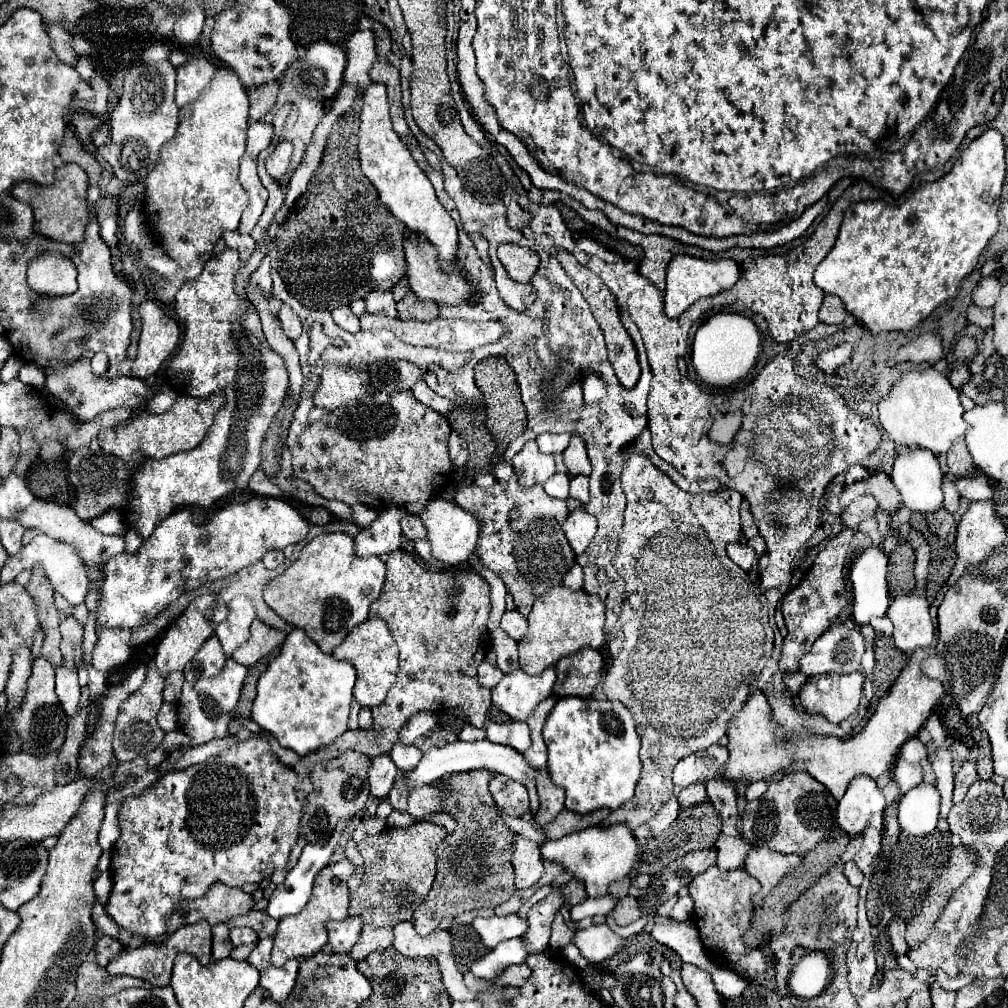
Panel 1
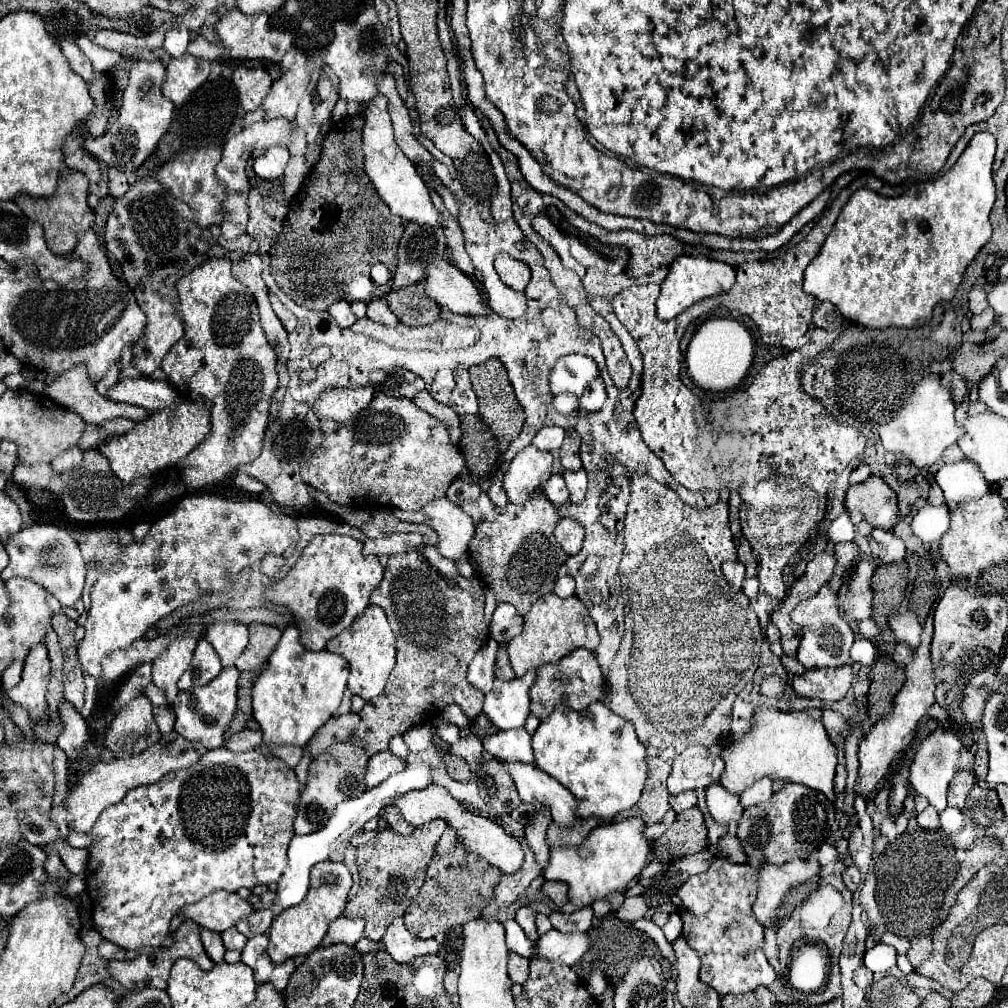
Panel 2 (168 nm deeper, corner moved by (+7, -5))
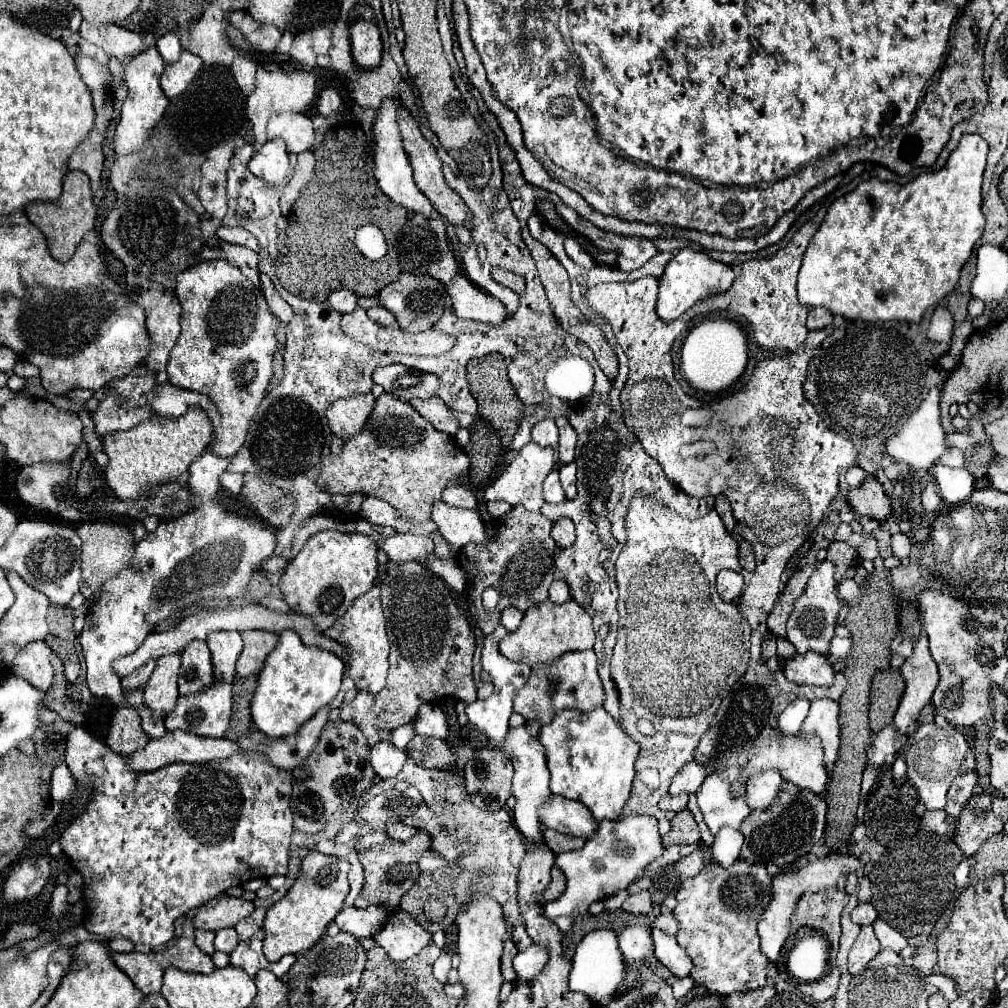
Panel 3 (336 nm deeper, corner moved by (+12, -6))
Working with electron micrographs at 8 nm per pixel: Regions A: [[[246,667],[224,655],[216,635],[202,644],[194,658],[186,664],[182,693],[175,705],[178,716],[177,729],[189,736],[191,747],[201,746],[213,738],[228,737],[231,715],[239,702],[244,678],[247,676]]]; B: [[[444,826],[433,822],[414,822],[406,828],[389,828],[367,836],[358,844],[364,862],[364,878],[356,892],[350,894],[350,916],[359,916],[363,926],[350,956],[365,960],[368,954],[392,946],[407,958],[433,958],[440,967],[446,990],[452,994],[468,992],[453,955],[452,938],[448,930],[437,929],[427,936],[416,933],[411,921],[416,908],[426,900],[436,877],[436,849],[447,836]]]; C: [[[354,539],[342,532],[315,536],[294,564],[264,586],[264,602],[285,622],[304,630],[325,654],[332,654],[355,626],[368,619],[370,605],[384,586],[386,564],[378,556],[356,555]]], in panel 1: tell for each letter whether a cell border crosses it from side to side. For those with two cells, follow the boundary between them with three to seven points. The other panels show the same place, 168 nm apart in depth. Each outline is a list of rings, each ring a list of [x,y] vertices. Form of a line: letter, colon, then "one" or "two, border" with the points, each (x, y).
A: two, border (227, 657), (221, 669), (214, 676), (203, 676), (185, 681)
B: two, border (410, 921), (400, 921), (392, 929), (391, 945)
C: one

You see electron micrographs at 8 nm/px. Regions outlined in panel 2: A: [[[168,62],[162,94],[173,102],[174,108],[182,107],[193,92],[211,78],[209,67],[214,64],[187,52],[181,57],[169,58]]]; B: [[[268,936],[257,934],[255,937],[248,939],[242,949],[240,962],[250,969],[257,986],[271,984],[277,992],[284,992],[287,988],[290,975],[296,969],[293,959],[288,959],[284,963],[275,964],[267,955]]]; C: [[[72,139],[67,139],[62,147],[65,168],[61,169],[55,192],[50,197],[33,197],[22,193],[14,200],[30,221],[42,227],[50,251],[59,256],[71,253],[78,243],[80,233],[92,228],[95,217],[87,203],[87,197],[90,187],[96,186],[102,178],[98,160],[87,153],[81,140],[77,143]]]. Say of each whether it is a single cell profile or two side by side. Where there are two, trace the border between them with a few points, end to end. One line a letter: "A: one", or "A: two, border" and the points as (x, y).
A: one
B: one
C: two, border (65, 168), (78, 170), (91, 185)

